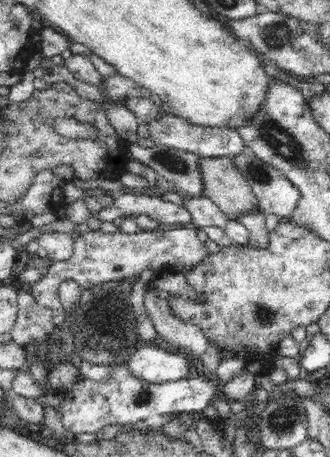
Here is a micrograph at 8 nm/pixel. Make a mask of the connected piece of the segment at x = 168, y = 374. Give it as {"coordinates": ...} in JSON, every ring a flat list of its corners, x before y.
{"coordinates":[[156,345,138,347,127,361,130,373,142,381,180,381,188,373,188,359,180,351,166,351]]}

